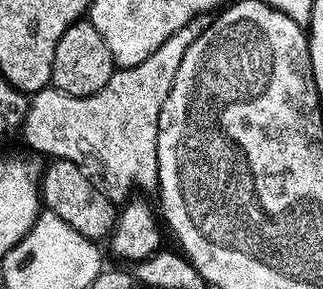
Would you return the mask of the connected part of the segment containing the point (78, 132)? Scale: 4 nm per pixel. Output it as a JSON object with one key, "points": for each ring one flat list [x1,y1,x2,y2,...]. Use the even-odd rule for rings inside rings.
{"points":[[202,18,193,20,173,33,173,37,169,37,157,53,141,61,141,65,116,70,115,75,109,77,109,85,89,97,73,97,50,85,34,92,27,104,21,139,43,155,79,166,93,185,114,201,126,200,134,187,154,192,159,185,157,125,161,105,165,105,165,97,169,97,185,49,197,41,204,26]]}

